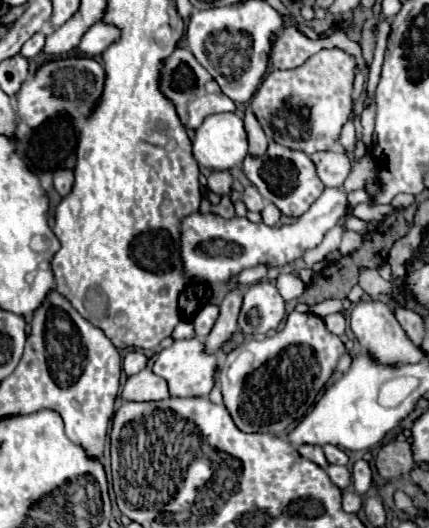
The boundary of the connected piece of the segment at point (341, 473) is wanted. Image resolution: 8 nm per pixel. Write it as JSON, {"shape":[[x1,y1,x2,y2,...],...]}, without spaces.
{"shape":[[330,464,328,468,326,468,326,472,328,472,328,476,330,476,330,480,338,486,338,488,348,488,350,486,350,470,346,468,346,466,334,466,334,464]]}

